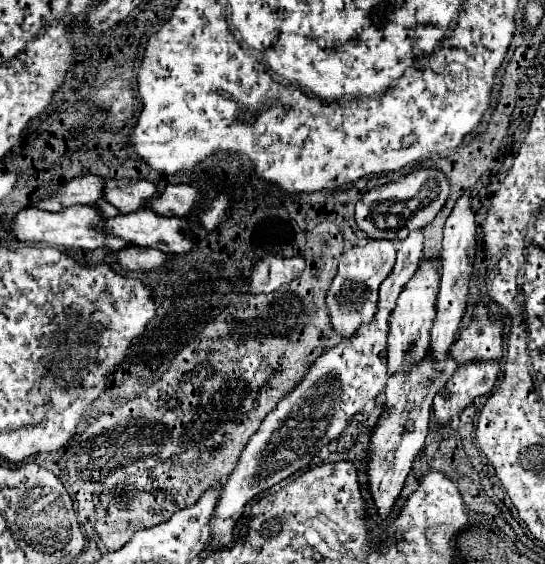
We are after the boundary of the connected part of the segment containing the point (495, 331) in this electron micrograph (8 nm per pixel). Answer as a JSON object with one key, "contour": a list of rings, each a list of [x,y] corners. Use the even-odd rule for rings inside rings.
{"contour":[[[479,303],[473,321],[453,343],[449,355],[457,361],[457,367],[473,361],[499,361],[503,345],[501,329],[501,321],[489,321],[489,307]]]}

